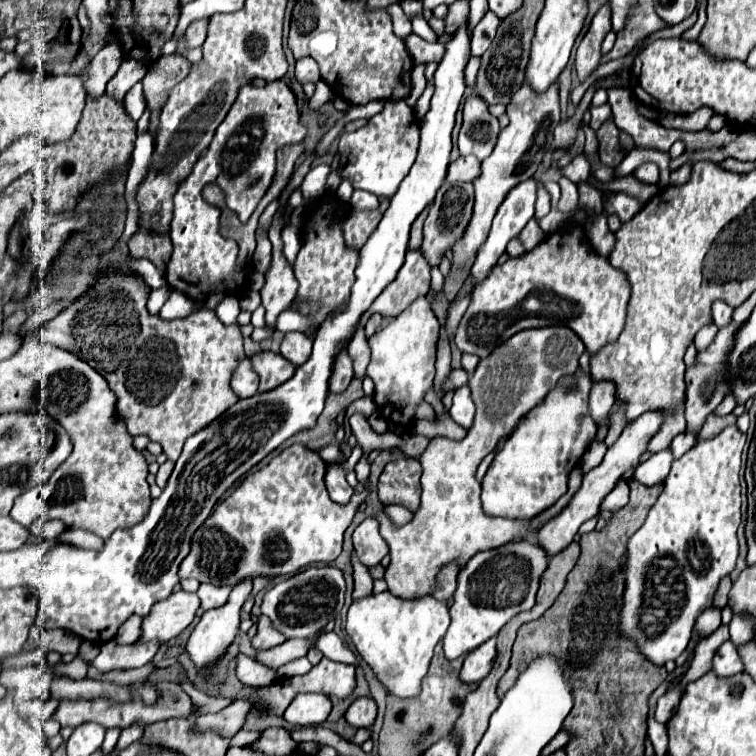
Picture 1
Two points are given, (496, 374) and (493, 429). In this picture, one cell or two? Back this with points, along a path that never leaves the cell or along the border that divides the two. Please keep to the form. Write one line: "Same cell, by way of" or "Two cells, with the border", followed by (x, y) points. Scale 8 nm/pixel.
Same cell, by way of (496, 403)

